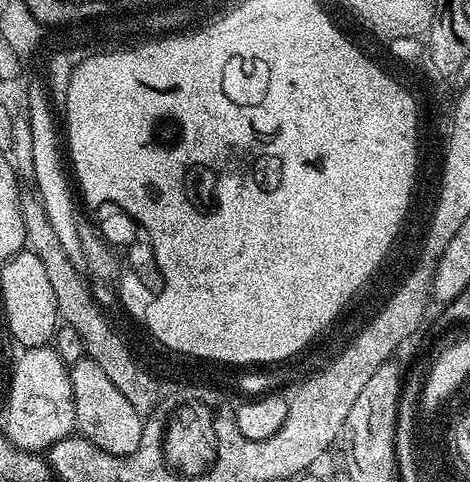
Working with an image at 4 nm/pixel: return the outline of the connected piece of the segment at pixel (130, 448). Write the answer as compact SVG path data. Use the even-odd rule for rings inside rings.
M86 355L70 366L69 370L75 404L75 429L94 445L101 447L101 451L122 457L137 451L144 418L135 410L133 403L129 403L129 399L117 391L113 379L109 379L109 375L105 375L105 371L101 371L101 367L97 367L97 363L93 363L93 359Z

